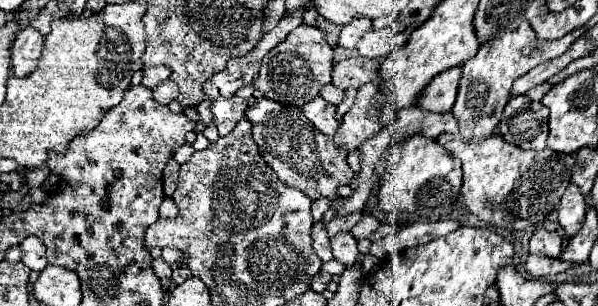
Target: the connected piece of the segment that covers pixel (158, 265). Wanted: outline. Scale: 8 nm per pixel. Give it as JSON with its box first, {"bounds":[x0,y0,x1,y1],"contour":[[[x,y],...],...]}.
{"bounds":[152,257,172,279],"contour":[[[162,257],[152,261],[152,269],[154,269],[154,275],[158,275],[160,279],[164,279],[164,277],[170,277],[170,275],[172,275],[172,267],[170,267]]]}

